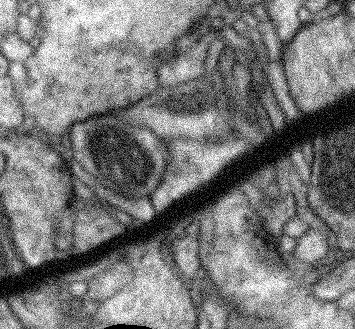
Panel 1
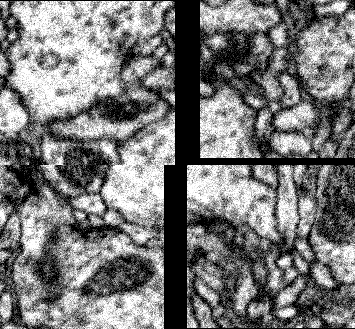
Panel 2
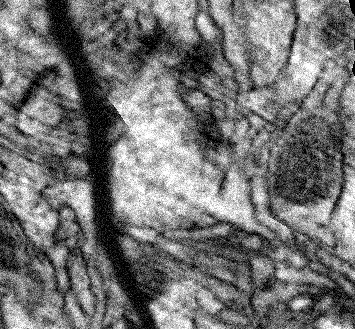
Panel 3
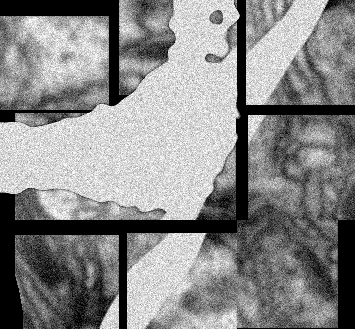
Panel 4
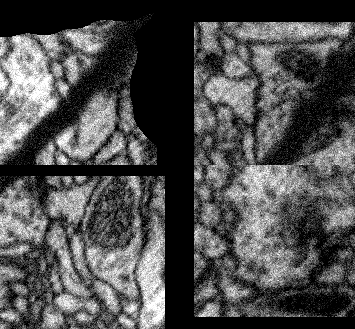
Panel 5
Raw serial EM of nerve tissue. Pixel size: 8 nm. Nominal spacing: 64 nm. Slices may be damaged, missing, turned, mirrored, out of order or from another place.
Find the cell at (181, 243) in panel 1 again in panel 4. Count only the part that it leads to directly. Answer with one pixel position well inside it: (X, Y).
(250, 305)

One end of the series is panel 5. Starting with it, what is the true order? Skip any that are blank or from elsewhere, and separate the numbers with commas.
5, 3, 2, 4, 1

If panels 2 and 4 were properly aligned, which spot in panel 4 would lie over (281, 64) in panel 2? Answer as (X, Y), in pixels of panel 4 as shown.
(304, 55)

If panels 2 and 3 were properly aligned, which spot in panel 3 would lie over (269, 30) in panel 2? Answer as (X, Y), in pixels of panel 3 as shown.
(192, 17)

